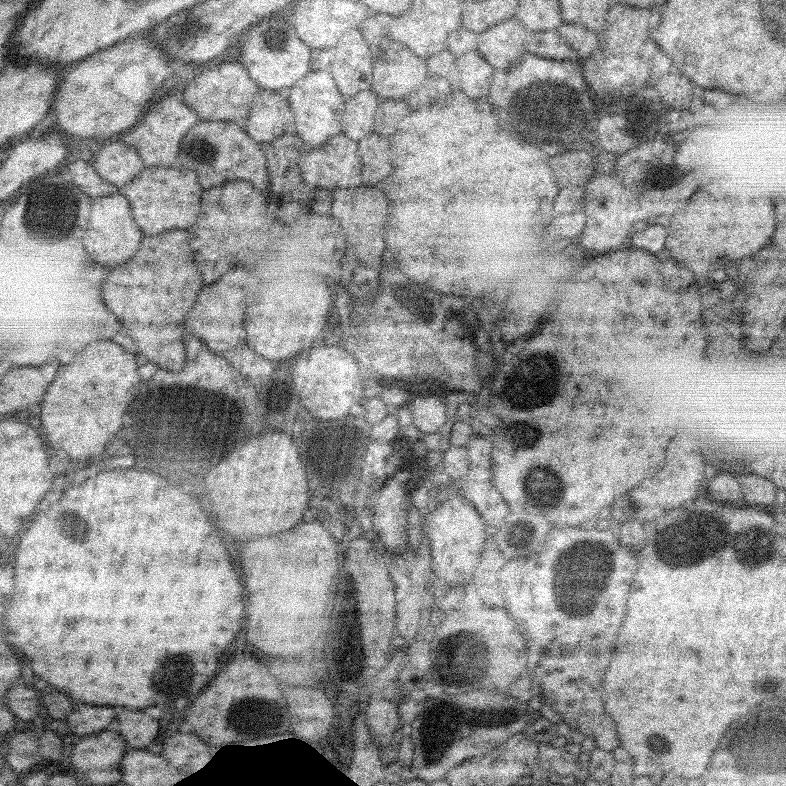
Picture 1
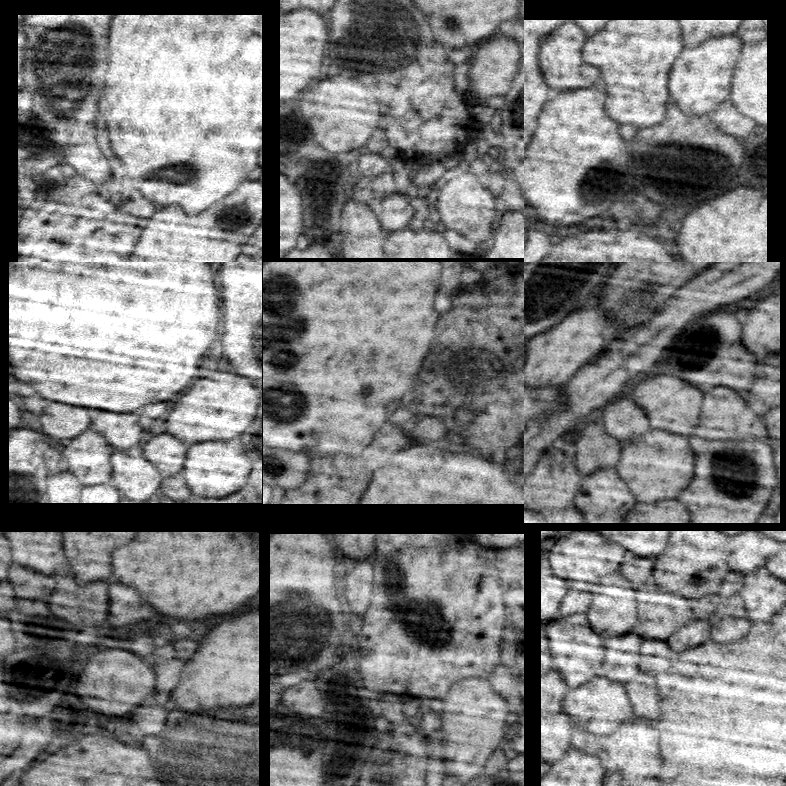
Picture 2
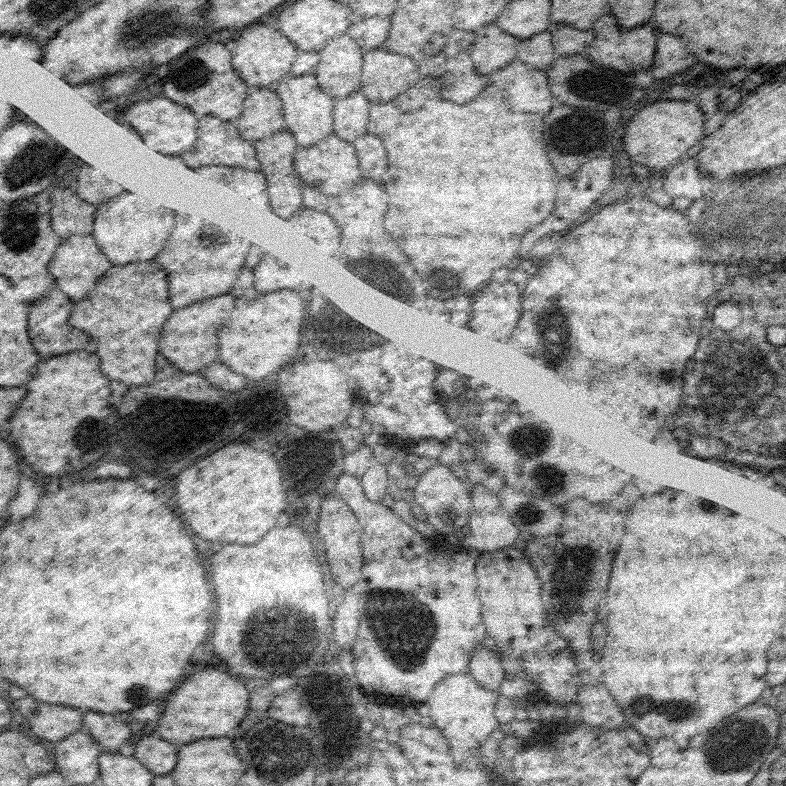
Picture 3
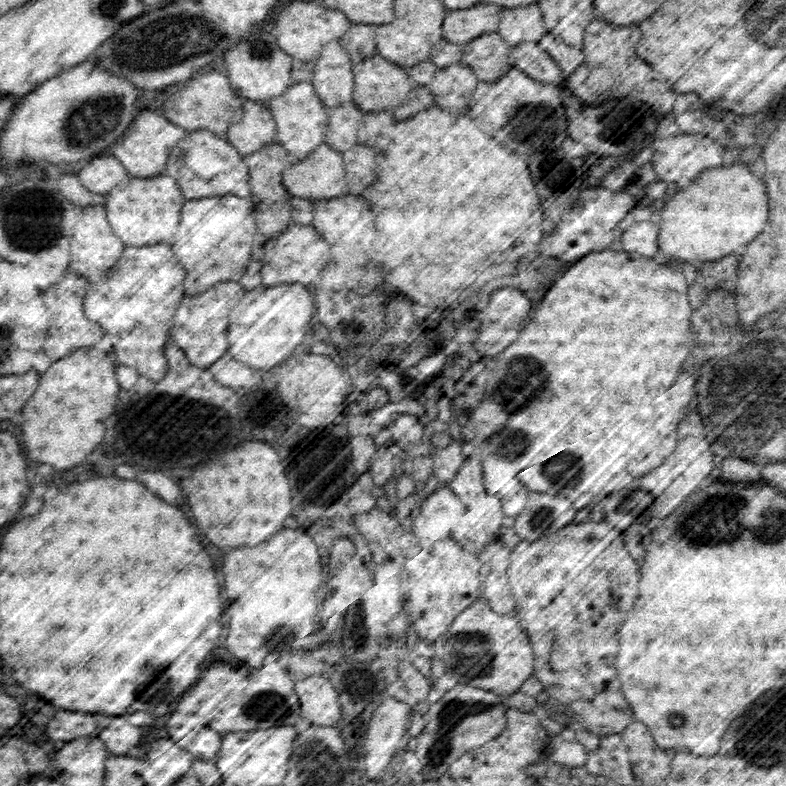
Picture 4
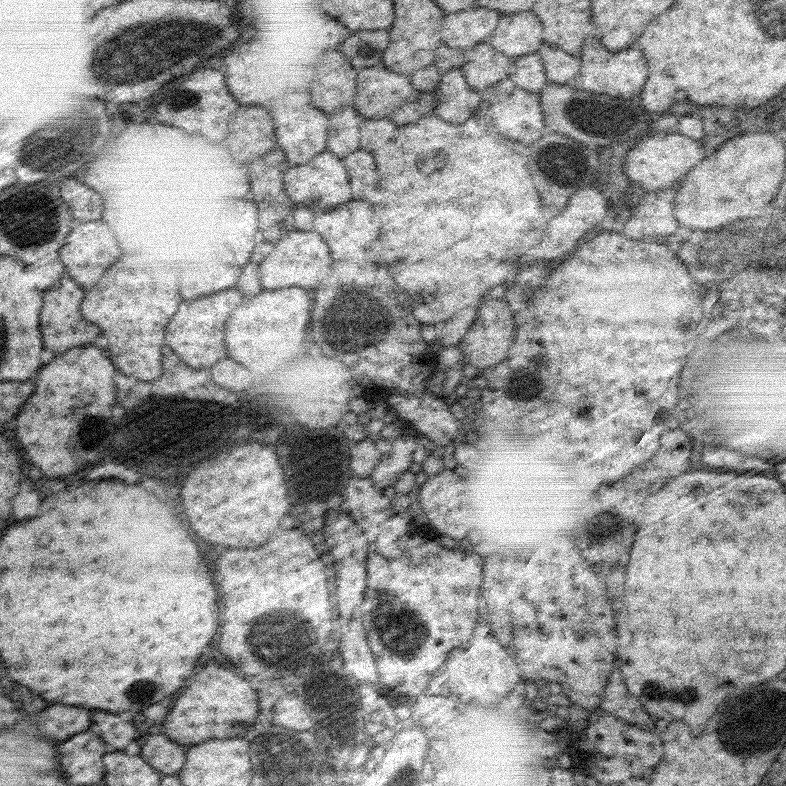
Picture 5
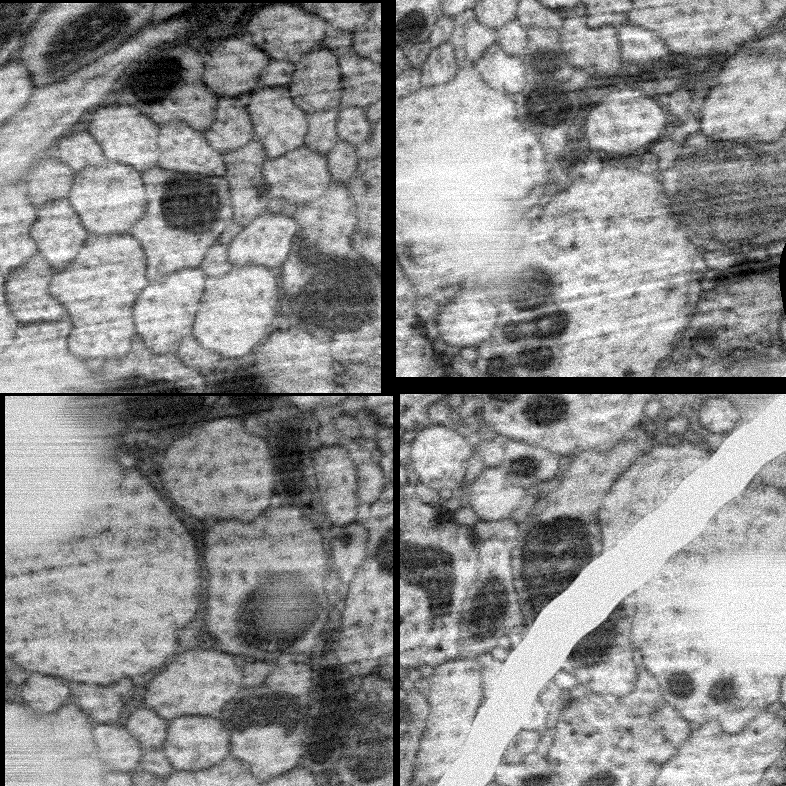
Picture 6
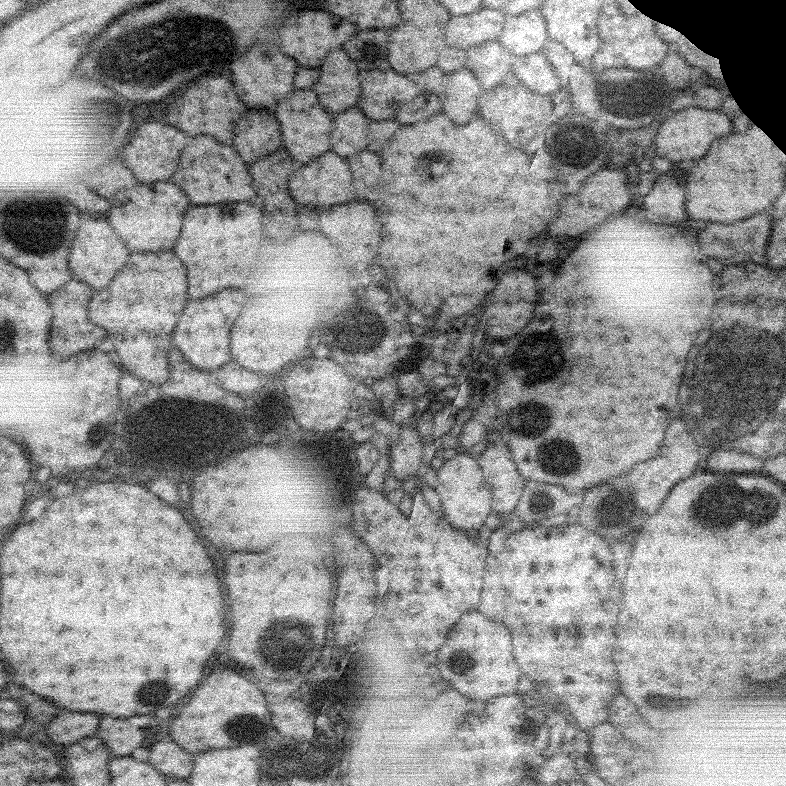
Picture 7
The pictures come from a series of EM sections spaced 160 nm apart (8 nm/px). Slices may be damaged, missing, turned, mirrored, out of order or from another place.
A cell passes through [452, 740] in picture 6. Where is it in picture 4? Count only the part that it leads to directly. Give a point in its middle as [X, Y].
[484, 650]

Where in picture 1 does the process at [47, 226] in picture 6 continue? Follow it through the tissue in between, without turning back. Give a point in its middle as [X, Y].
[112, 238]

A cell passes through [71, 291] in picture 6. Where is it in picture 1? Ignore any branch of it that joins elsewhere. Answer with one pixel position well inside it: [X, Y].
[157, 279]

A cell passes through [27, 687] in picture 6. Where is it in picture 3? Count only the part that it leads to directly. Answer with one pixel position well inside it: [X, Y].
[53, 723]

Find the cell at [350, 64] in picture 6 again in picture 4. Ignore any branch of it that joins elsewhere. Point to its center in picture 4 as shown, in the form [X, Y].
[378, 84]

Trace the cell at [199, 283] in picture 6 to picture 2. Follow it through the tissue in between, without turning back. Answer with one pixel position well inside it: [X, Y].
[694, 83]

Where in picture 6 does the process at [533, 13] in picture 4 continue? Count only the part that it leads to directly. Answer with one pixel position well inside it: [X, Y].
[499, 7]

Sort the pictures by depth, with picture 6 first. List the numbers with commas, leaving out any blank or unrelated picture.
6, 2, 3, 5, 7, 4, 1

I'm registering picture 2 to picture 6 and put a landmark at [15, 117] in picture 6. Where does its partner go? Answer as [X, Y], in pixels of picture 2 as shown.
[559, 387]

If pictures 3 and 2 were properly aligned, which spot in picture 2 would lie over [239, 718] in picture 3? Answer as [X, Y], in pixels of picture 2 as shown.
[255, 421]

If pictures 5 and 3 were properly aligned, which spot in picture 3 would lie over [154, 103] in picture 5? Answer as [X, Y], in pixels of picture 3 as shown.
[169, 78]

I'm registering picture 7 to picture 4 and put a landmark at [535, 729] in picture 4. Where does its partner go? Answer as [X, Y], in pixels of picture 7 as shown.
[527, 724]

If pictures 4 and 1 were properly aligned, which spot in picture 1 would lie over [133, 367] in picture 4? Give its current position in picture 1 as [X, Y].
[147, 358]

